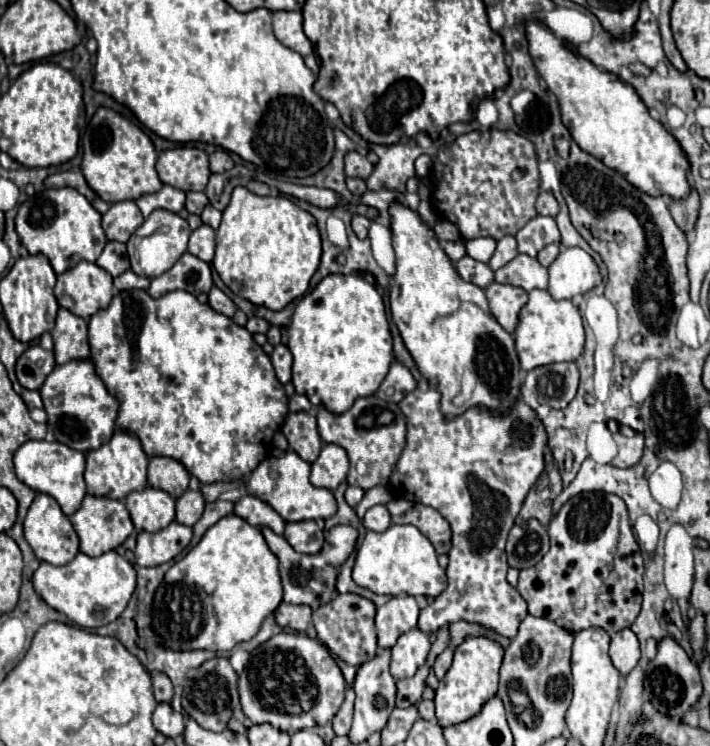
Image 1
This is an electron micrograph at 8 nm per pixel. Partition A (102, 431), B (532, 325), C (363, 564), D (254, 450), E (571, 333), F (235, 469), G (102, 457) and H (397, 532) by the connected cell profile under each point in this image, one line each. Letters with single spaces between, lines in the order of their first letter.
A
B E
C H
D F
G

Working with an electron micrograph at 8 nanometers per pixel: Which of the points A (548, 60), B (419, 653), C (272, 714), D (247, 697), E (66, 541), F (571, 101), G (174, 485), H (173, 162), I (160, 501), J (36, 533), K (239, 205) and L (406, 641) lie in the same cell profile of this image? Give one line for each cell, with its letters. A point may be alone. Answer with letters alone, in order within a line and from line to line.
A F
B L
C D
E J
G
H
I
K

